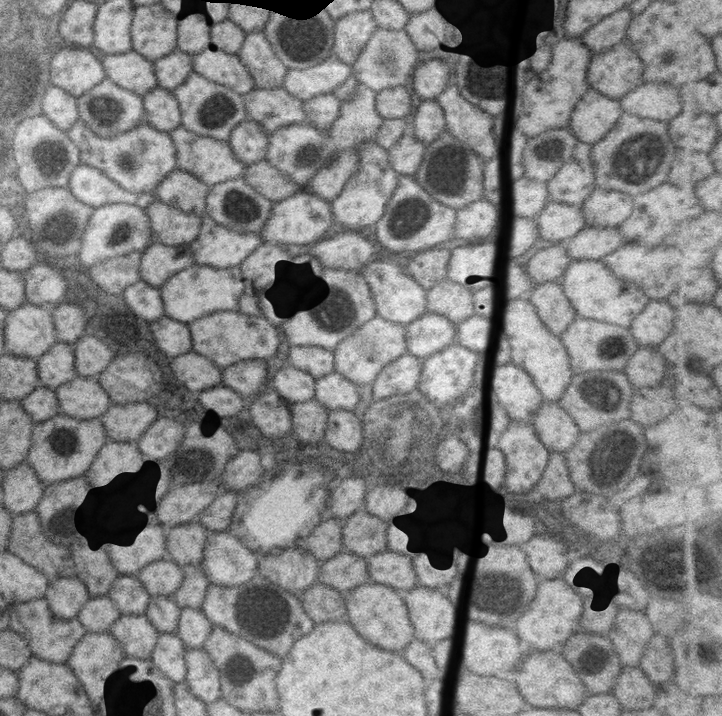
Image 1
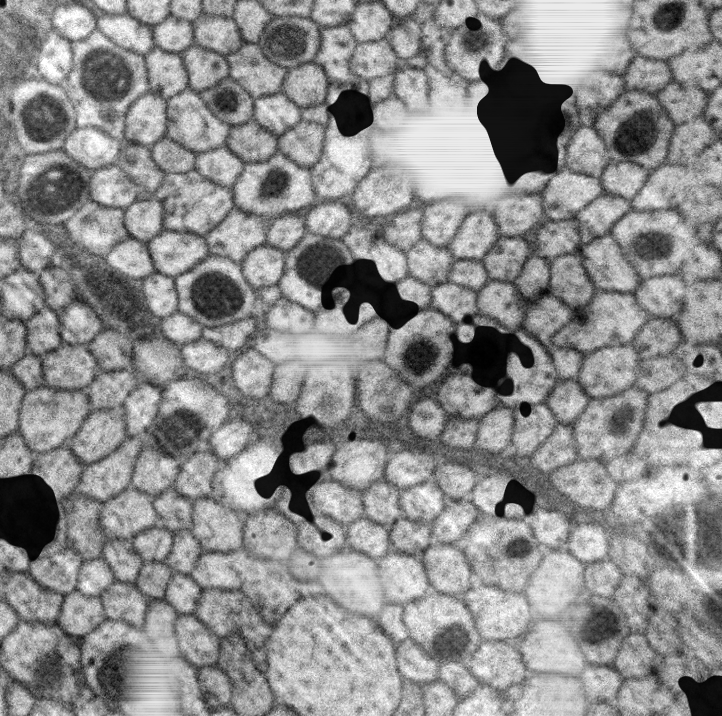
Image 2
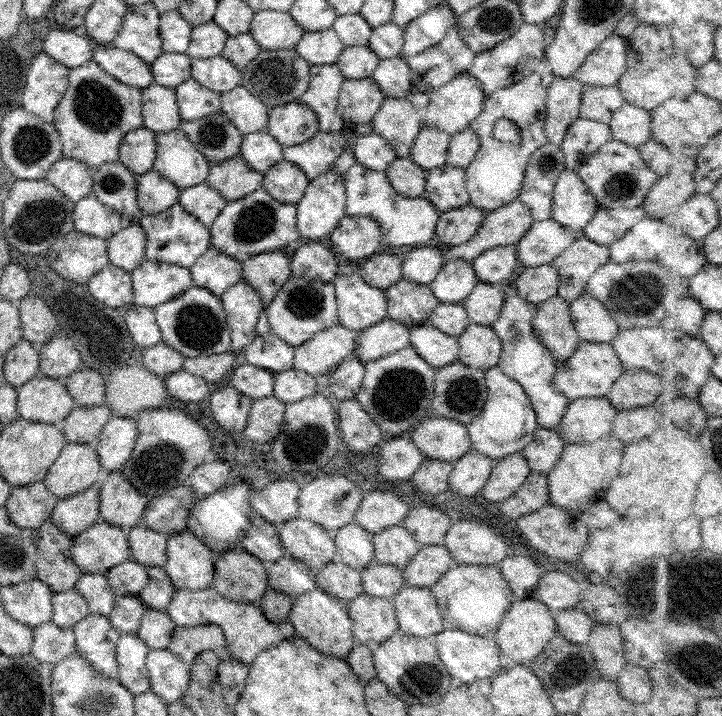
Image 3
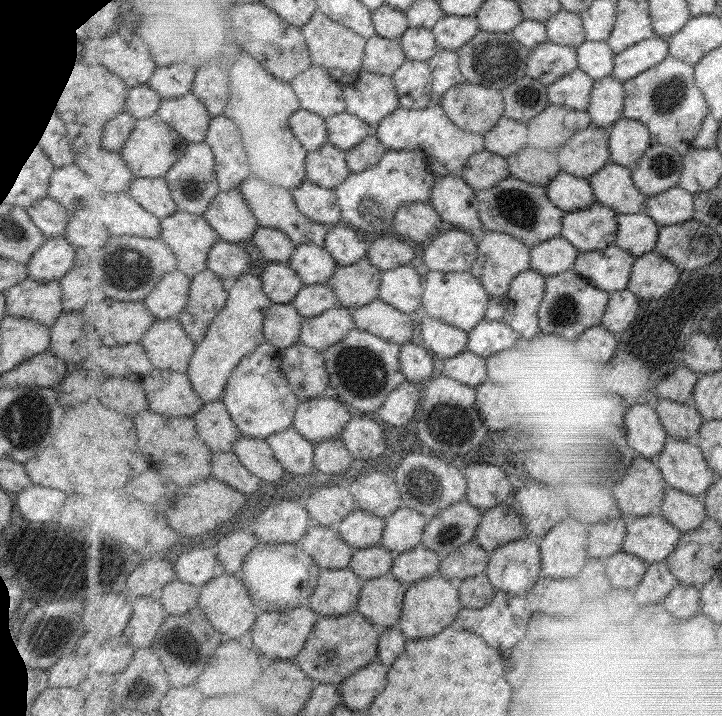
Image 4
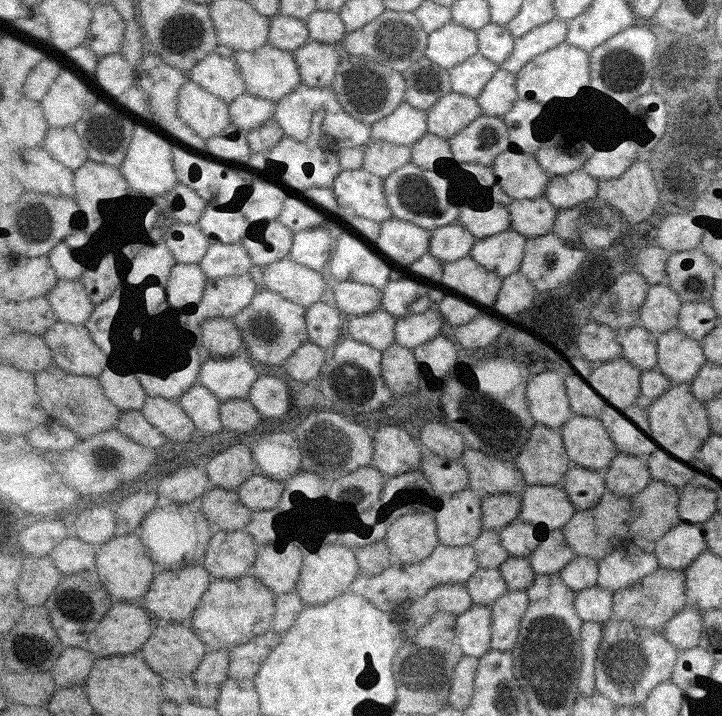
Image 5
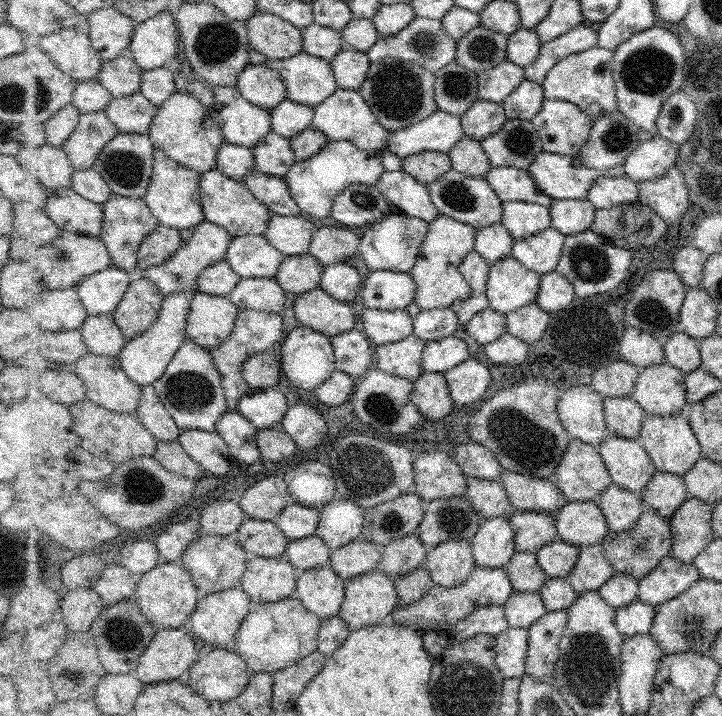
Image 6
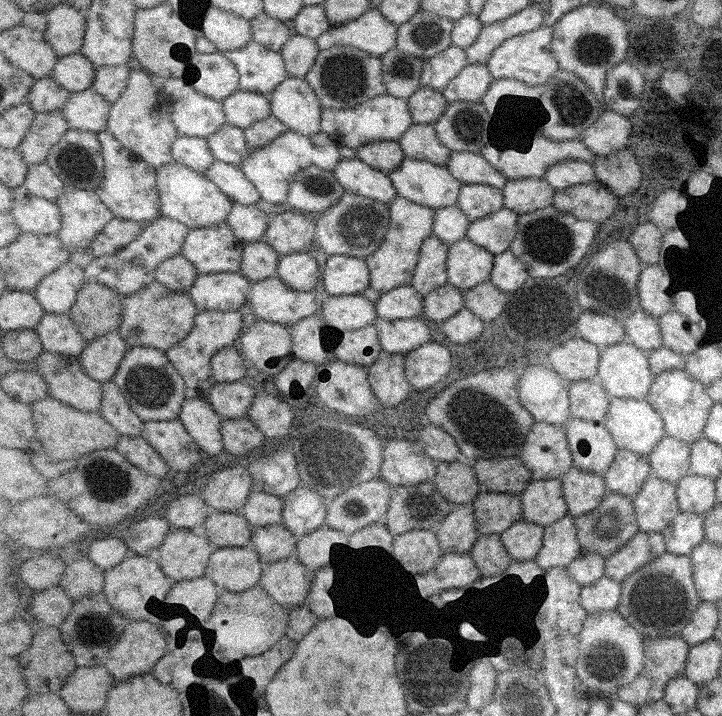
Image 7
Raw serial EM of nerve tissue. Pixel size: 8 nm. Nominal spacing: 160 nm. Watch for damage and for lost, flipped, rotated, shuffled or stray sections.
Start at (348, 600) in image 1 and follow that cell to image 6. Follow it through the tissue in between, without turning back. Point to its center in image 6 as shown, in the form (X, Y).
(371, 600)

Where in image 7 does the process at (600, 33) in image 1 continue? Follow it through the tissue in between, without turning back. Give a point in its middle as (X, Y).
(67, 30)

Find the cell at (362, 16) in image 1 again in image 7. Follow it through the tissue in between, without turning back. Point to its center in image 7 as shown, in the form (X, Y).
(345, 5)

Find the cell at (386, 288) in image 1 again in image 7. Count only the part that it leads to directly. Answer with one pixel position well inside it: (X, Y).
(300, 271)

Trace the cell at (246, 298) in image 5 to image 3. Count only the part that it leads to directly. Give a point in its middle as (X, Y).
(436, 349)

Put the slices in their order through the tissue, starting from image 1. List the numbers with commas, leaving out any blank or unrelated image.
1, 2, 3, 4, 5, 6, 7

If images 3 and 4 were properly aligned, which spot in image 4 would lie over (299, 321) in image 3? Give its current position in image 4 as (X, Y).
(464, 302)

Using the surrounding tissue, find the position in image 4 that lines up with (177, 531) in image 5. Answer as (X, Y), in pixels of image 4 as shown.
(280, 573)

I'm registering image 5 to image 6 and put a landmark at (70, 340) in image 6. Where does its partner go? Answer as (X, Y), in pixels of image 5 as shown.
(37, 310)

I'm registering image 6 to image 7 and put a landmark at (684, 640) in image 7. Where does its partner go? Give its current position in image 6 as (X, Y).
(714, 668)

